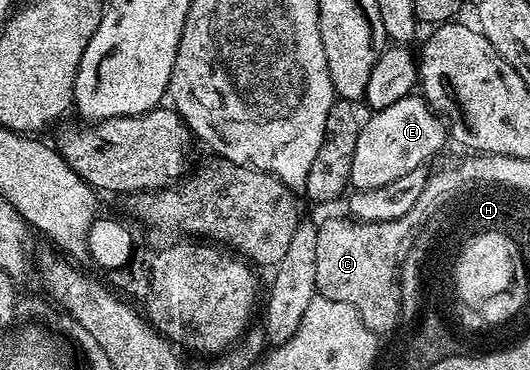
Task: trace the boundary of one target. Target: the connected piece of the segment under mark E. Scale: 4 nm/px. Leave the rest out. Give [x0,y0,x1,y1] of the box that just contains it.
[350,94,449,190]

